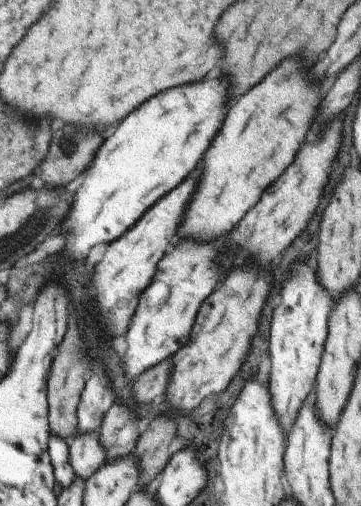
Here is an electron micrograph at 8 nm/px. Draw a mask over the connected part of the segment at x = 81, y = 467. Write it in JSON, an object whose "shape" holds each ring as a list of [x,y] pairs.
{"shape":[[[97,431],[77,434],[67,444],[72,471],[84,481],[106,461],[106,451],[98,440]]]}

